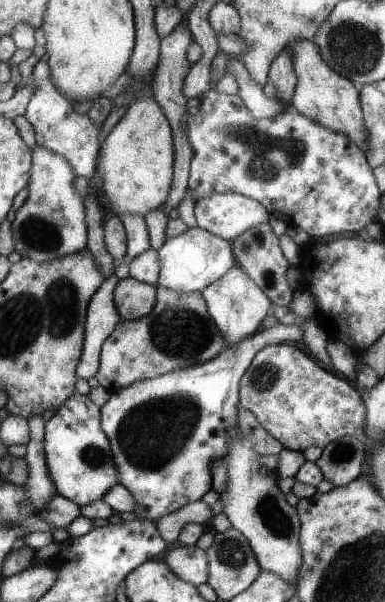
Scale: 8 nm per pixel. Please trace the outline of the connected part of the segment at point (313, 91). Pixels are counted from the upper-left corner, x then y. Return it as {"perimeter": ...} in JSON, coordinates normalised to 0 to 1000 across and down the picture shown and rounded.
{"perimeter":[[[753,66],[738,81],[756,90],[761,116],[771,125],[769,145],[748,178],[870,219],[899,223],[899,228],[948,254],[948,248],[958,246],[956,218],[945,211],[945,188],[930,145],[847,108],[831,83],[810,66]]]}

